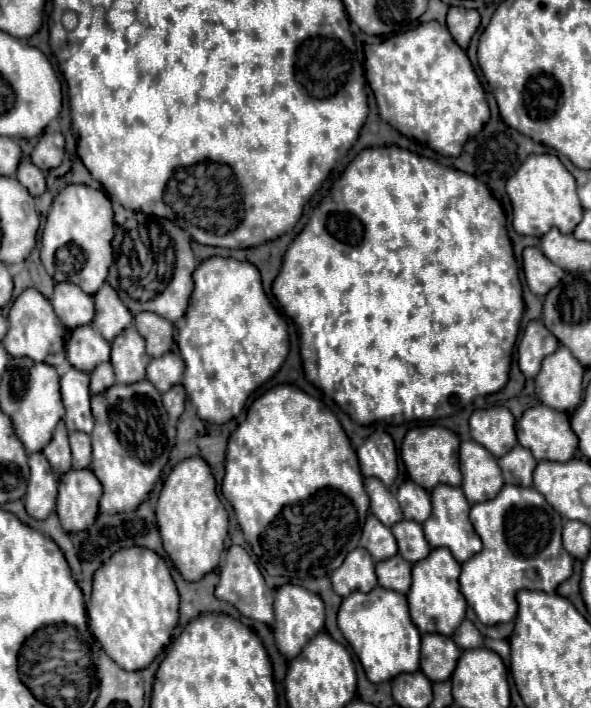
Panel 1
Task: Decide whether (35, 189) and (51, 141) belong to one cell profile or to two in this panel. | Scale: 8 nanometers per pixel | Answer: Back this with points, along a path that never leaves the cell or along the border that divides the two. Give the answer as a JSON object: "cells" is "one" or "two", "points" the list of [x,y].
{"cells":"two","points":[[27,157],[31,159],[31,161],[36,166],[38,166],[40,170],[43,170],[47,173]]}

